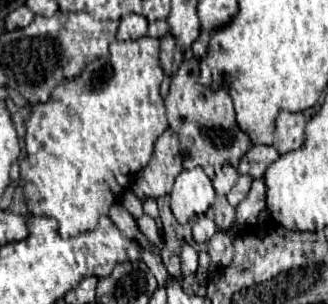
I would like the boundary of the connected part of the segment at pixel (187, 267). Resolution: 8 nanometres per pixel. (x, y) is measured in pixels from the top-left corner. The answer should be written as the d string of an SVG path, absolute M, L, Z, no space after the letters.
M182 241L182 245L180 245L180 261L182 261L182 277L196 273L198 251L188 241Z

